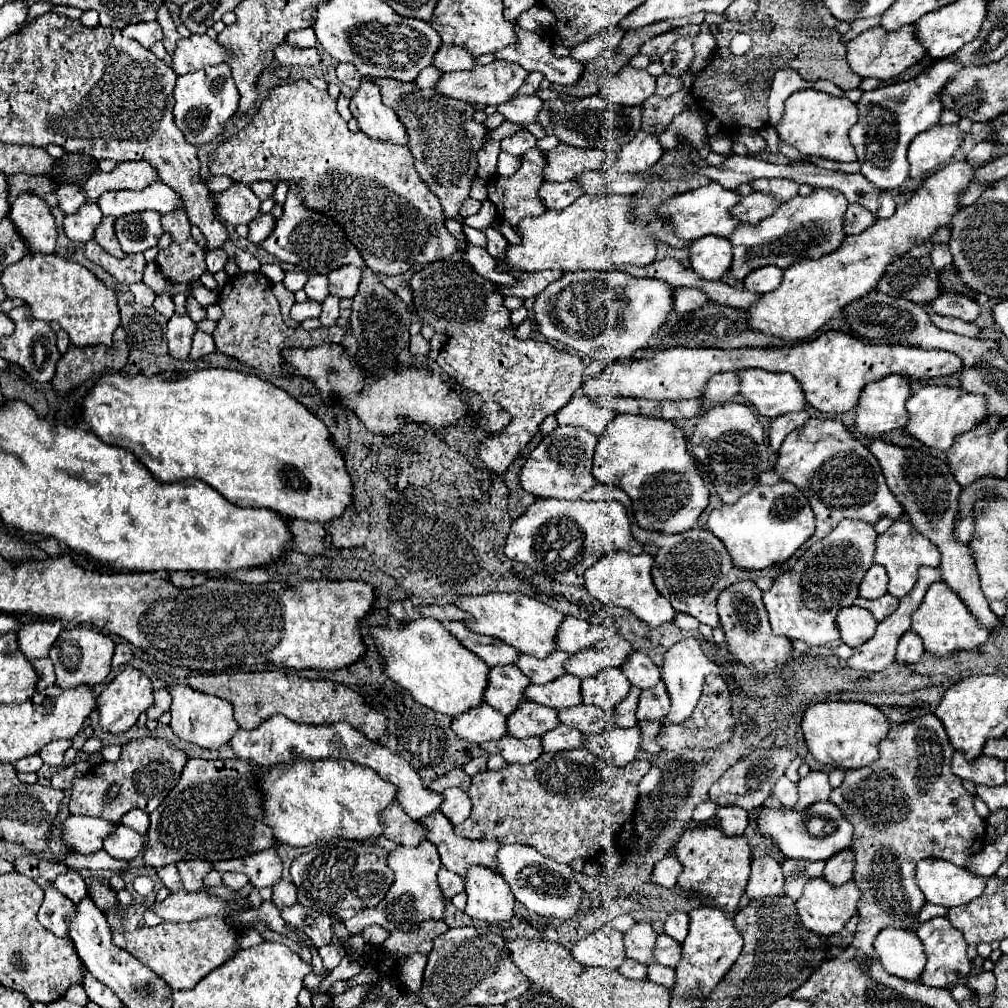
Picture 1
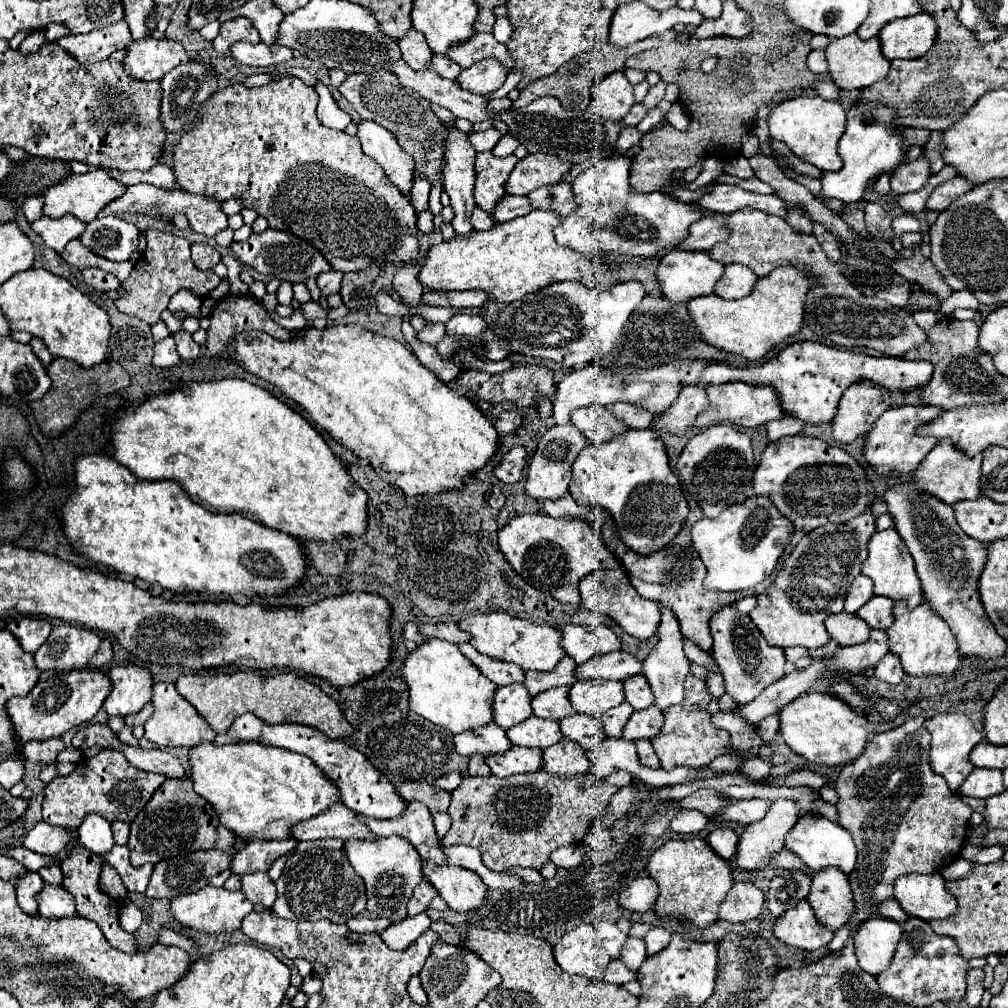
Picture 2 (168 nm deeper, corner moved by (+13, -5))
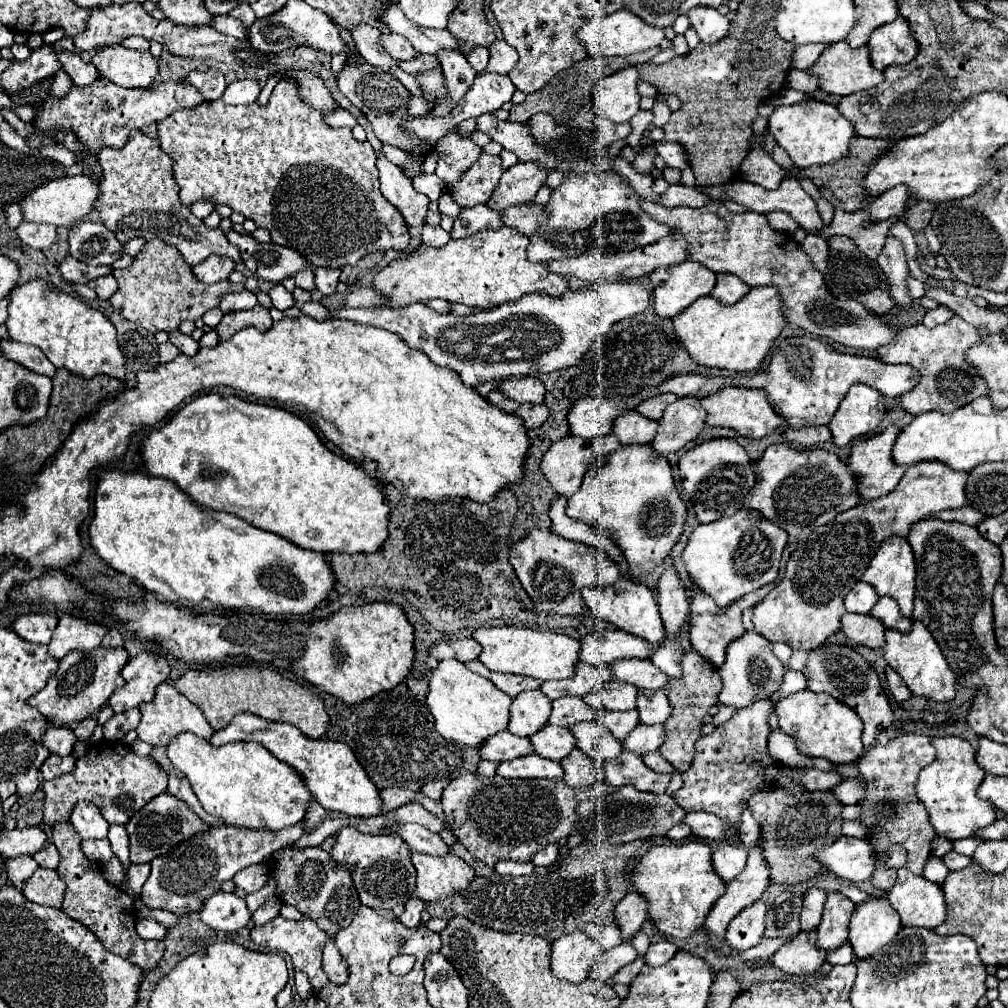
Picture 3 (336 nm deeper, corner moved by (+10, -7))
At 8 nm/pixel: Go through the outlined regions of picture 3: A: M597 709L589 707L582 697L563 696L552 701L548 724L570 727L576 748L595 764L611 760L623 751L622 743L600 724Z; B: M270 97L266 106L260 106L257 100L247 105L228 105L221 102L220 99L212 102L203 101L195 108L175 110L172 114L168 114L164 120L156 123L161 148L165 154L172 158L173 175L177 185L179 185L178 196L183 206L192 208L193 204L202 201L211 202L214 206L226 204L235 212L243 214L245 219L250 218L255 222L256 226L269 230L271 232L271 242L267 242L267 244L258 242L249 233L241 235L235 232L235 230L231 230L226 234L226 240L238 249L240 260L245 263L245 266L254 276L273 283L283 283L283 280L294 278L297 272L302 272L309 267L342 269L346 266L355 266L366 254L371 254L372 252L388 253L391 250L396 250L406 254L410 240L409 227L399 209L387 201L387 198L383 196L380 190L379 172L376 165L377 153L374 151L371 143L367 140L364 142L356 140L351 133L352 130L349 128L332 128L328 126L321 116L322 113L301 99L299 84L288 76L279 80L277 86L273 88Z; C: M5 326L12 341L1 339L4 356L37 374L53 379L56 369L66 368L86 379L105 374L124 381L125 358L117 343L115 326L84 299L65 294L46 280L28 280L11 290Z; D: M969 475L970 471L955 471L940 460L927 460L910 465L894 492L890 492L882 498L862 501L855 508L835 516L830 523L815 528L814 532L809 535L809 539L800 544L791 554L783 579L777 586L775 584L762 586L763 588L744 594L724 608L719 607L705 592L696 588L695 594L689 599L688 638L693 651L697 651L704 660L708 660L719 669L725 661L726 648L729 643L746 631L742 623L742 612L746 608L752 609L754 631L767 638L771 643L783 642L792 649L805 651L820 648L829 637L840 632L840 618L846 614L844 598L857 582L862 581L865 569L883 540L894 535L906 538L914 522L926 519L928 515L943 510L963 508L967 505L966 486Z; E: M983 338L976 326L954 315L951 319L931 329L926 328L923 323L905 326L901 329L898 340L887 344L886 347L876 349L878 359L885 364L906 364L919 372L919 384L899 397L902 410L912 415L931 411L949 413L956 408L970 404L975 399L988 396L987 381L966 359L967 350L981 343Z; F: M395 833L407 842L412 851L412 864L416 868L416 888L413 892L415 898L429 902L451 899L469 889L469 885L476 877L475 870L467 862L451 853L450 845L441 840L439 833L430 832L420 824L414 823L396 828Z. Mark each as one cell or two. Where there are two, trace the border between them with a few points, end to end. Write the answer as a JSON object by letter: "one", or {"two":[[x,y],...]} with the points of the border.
{"A":{"two":[[598,719],[577,721],[570,727]]},"B":{"two":[[271,242],[293,247],[308,261],[310,266]]},"C":{"two":[[12,341],[25,342],[38,347],[56,368]]},"D":{"two":[[774,585],[763,597],[752,609]]},"E":"one","F":{"two":[[412,851],[436,855],[440,858],[450,854]]}}

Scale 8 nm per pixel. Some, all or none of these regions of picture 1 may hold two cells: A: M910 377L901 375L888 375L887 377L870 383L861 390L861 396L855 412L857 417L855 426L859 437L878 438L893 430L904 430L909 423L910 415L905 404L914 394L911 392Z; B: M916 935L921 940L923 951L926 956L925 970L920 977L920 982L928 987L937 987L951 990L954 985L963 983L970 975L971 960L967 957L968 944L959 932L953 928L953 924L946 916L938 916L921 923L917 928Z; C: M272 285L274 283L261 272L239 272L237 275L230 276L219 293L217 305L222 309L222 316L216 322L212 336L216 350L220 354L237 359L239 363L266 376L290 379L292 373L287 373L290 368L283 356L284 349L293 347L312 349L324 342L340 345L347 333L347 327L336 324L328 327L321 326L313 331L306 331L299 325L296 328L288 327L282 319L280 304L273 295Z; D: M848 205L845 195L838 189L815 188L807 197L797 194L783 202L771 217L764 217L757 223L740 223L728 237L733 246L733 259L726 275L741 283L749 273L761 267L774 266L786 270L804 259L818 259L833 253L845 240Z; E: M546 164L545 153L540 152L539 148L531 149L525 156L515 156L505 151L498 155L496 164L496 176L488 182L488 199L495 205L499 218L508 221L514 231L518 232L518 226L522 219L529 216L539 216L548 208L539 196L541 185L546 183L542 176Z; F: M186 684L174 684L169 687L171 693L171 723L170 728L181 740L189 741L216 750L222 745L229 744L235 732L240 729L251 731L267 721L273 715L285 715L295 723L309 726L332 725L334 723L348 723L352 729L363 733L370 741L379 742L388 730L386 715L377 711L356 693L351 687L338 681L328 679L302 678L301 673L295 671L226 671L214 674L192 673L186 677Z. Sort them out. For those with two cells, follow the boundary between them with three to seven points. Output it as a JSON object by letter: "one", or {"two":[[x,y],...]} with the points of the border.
{"A":"one","B":"one","C":"one","D":"one","E":{"two":[[522,156],[521,164],[515,172],[509,175],[496,175]]},"F":{"two":[[186,684],[196,690],[224,698],[232,706],[236,723],[240,727]]}}

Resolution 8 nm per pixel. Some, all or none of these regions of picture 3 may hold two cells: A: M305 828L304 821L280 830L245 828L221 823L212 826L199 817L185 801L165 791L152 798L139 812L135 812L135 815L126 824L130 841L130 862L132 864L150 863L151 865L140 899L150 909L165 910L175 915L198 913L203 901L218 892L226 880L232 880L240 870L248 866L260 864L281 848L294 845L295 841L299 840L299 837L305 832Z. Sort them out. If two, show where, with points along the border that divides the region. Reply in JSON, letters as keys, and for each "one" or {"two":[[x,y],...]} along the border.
{"A":{"two":[[212,826],[206,833],[195,835],[172,846],[149,862]]}}

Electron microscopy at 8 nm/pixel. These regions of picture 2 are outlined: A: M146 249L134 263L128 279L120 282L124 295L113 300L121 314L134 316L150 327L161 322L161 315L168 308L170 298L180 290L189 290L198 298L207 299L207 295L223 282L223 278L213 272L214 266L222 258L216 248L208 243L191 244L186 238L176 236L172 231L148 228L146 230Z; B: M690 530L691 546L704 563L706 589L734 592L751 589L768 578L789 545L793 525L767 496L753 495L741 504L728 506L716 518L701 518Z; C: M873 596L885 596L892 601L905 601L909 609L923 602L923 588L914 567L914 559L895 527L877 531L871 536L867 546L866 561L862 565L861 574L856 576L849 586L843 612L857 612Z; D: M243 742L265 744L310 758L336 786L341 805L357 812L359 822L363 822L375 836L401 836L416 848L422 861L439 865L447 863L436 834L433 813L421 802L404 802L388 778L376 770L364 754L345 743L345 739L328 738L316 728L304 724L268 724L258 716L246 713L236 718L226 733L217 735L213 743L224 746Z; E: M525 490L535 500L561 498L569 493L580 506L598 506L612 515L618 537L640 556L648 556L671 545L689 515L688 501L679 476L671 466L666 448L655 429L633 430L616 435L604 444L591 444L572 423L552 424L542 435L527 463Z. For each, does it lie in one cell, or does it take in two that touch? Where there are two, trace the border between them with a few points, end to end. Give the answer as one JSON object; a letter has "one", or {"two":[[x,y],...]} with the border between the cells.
{"A":{"two":[[191,244],[190,259],[193,264],[201,270],[211,269]]},"B":"one","C":{"two":[[861,572],[873,584],[872,590],[875,595]]},"D":{"two":[[406,802],[403,811],[398,817],[376,818],[364,816],[360,813],[357,814]]},"E":{"two":[[589,444],[573,461],[568,485],[569,492]]}}

